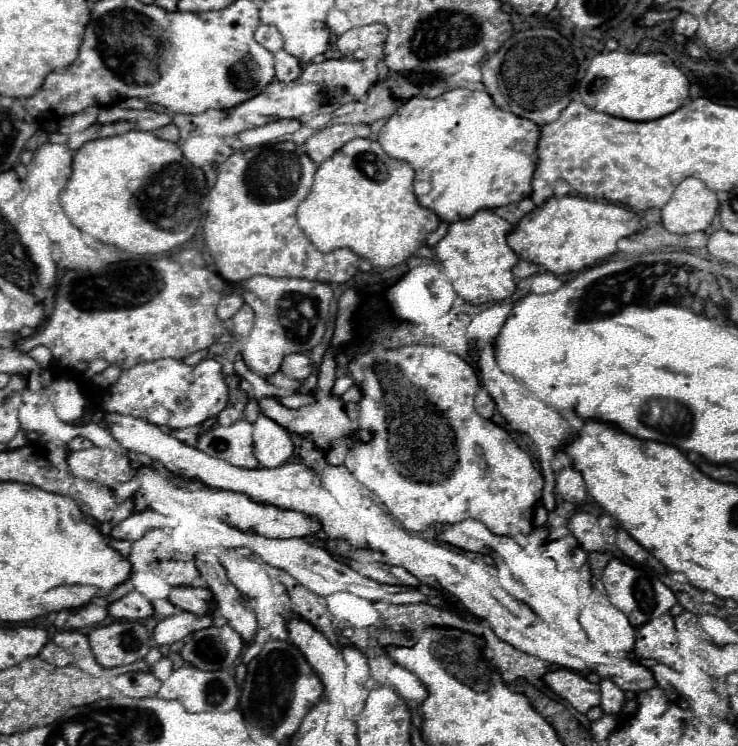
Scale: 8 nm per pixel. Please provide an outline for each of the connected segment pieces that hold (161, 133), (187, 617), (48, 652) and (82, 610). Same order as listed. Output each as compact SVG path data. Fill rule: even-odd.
M170 124L170 126L158 128L158 130L154 132L154 136L162 138L162 140L168 140L168 142L178 142L178 128L176 128L174 124Z
M178 612L174 616L164 618L154 628L154 638L156 638L158 644L172 644L172 642L182 640L184 636L188 636L196 630L208 628L212 624L214 624L214 616L210 612L202 614L202 616L196 616L192 612Z
M48 642L48 646L44 646L44 650L40 652L40 658L44 658L48 664L58 666L58 668L64 668L64 666L74 664L72 656L66 654L66 650L62 650L60 646L56 646L54 642Z
M88 602L84 606L78 608L70 608L70 610L60 610L56 614L56 628L60 630L80 630L86 626L94 626L98 622L102 622L108 616L104 606L98 606L94 602Z

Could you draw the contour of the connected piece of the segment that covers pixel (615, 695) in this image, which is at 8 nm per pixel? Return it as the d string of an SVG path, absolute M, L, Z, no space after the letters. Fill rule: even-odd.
M600 680L600 706L606 714L618 714L624 706L624 692L612 680Z

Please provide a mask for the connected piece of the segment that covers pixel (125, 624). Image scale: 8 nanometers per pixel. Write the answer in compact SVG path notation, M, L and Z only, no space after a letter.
M116 620L106 626L96 626L88 632L88 642L100 666L132 664L152 648L152 634L142 622Z

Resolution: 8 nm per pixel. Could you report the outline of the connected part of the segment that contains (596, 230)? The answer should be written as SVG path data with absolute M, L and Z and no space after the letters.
M550 196L508 232L508 246L518 254L518 258L534 262L560 276L594 266L612 256L616 252L616 242L630 236L638 226L638 216L626 206L584 196Z

